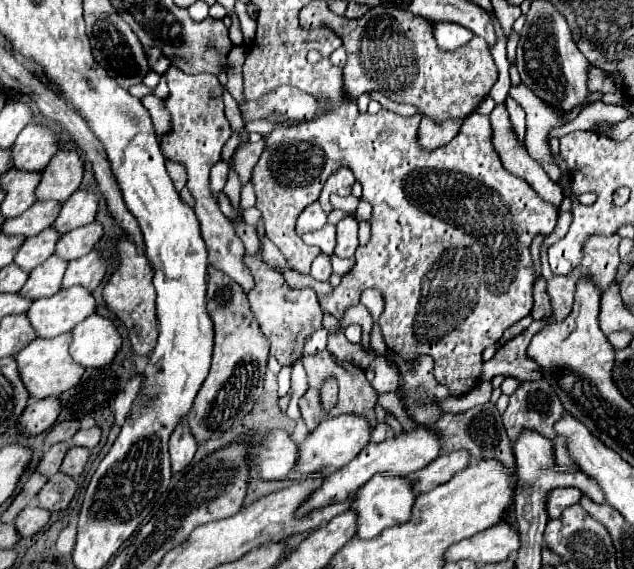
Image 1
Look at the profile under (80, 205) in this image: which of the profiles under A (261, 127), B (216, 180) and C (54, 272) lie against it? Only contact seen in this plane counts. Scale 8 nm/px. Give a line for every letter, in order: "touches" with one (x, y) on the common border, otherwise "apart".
A: apart
B: apart
C: apart

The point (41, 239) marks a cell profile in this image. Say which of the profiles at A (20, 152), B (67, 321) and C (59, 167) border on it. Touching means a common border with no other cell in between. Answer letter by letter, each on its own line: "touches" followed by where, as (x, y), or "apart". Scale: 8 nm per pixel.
A: apart
B: apart
C: apart

